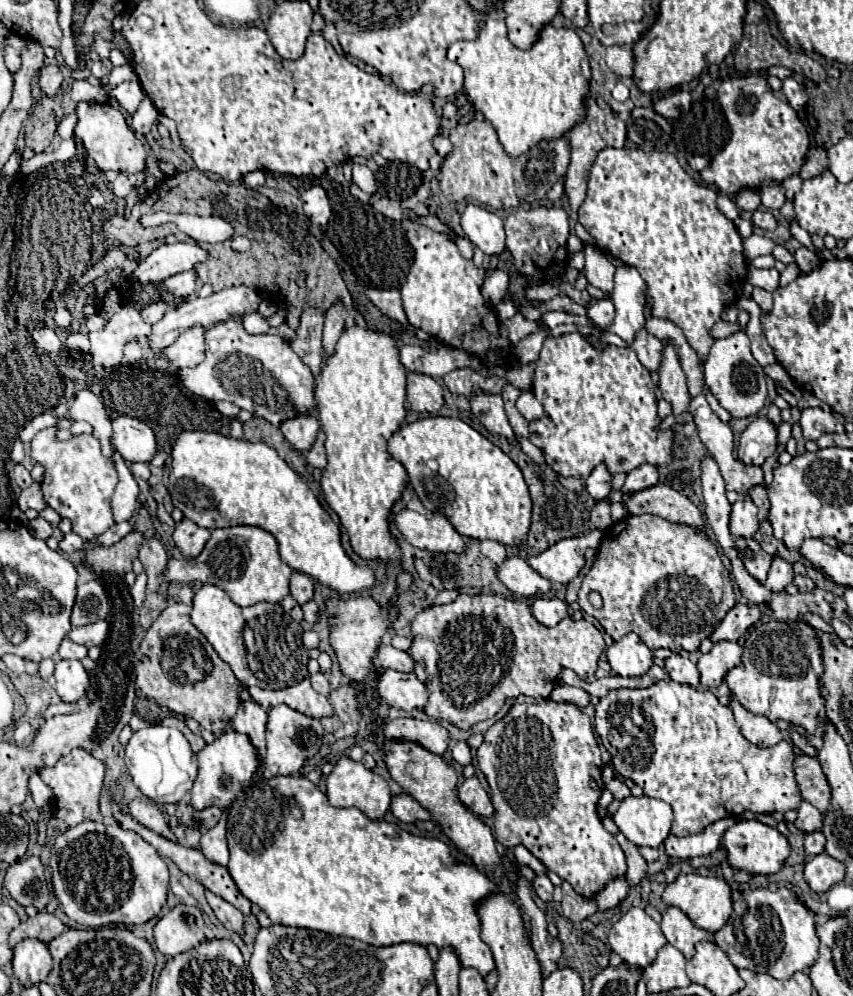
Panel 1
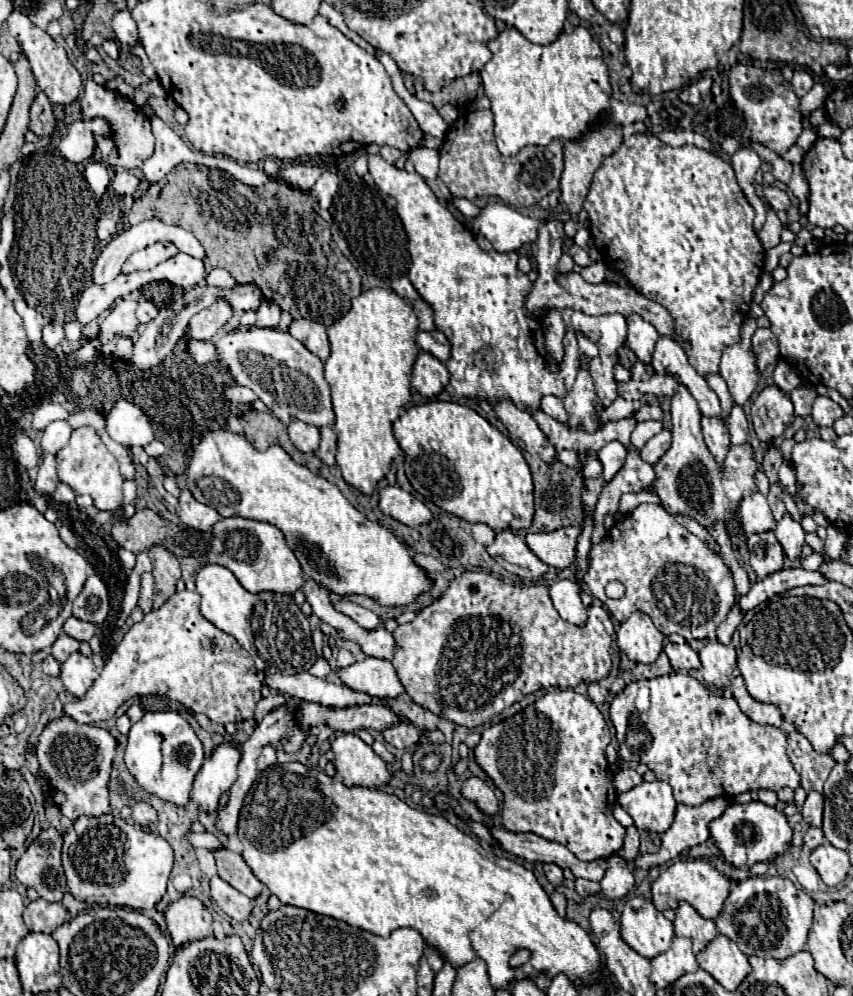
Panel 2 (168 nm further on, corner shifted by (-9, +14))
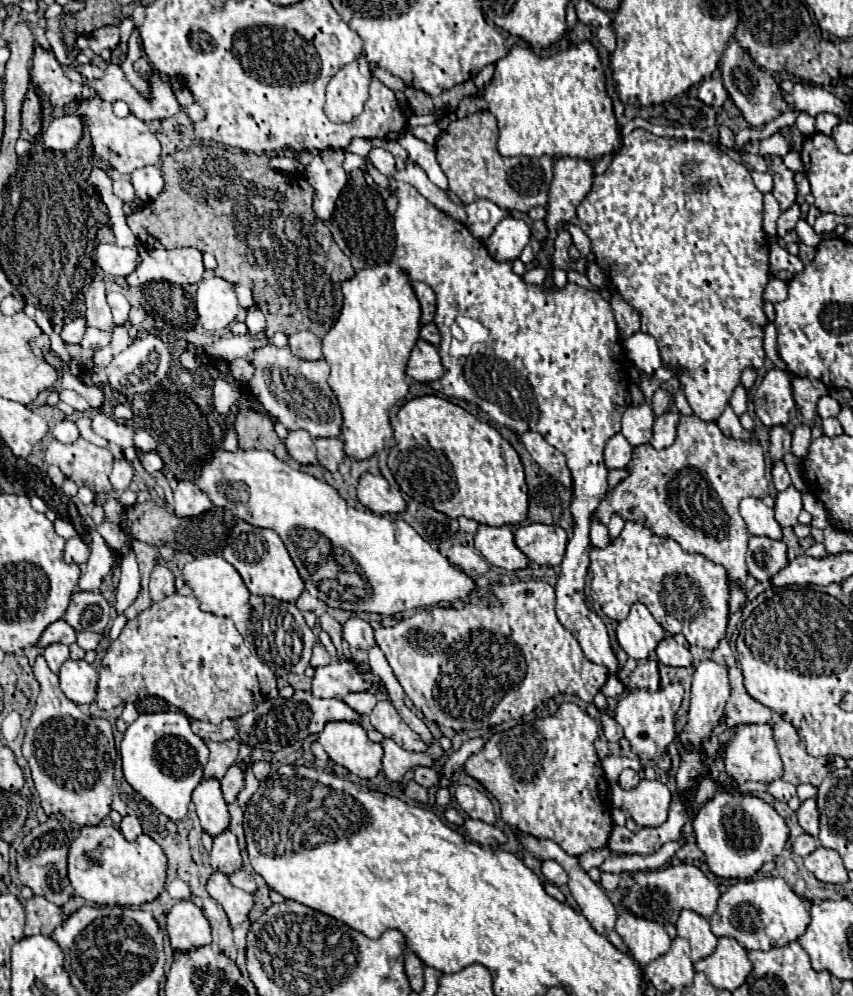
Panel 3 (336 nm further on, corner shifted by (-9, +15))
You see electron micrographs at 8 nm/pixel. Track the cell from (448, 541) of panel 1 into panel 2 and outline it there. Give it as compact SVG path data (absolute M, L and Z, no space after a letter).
M386 485L378 493L378 509L384 515L394 517L396 521L400 521L408 527L418 527L418 525L430 523L434 519L430 509L422 501L418 501L416 497L412 497L398 485Z

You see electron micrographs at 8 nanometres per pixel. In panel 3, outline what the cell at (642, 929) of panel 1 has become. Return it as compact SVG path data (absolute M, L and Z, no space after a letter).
M622 910L618 914L616 932L622 936L624 944L630 948L640 966L660 958L664 952L668 952L672 942L664 930L664 924L636 916L630 910Z

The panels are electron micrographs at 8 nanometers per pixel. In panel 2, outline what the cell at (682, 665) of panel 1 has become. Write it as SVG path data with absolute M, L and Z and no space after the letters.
M666 643L664 645L664 653L670 659L670 665L674 669L700 669L700 659L698 653L688 645L676 645L676 643Z

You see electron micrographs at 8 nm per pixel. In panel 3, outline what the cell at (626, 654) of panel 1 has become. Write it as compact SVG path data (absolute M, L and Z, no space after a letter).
M636 602L630 608L626 620L622 620L616 628L616 636L624 652L634 660L646 660L652 650L656 650L658 642L664 638L662 626L652 618L648 608Z

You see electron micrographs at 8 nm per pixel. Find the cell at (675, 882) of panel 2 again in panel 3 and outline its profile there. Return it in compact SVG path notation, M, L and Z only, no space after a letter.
M678 864L678 866L668 866L664 870L654 870L654 872L636 872L634 880L636 882L630 888L628 896L622 900L622 906L632 910L636 916L674 924L678 920L680 910L684 908L694 910L704 918L710 918L716 912L720 888L698 866Z

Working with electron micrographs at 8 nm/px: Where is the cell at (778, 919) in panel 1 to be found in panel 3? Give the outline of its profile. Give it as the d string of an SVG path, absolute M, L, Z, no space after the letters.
M768 876L732 884L718 900L718 910L710 918L714 936L730 936L744 950L770 950L798 940L810 924L806 900L800 898L784 878Z

